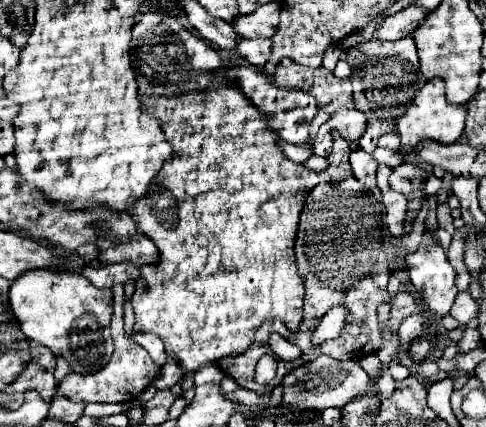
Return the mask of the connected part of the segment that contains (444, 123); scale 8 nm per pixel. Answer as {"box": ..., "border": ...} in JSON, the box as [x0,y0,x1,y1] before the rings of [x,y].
{"box":[398,78,466,150],"border":[[[432,78],[422,84],[420,92],[408,106],[406,114],[398,118],[398,134],[402,140],[404,150],[412,150],[420,140],[436,140],[442,144],[458,142],[464,134],[464,122],[466,122],[466,108],[462,104],[450,104],[444,96],[444,80]]]}

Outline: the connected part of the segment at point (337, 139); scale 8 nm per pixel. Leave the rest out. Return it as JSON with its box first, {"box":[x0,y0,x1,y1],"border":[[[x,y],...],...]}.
{"box":[327,131,351,164],"border":[[[337,131],[332,133],[334,143],[330,154],[327,156],[331,163],[341,164],[349,162],[349,155],[351,153],[350,143],[343,139]]]}

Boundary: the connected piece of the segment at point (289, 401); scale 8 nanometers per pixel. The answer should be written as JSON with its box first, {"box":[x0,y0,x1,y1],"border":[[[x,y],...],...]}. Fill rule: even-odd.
{"box":[284,356,370,408],"border":[[[320,356],[306,366],[294,370],[284,378],[284,400],[286,408],[344,408],[352,398],[366,392],[370,386],[370,376],[362,370],[356,360],[334,360],[330,356]]]}

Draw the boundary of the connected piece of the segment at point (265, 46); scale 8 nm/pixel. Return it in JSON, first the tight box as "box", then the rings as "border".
{"box":[238,38,272,66],"border":[[[240,38],[238,40],[238,54],[244,56],[254,66],[264,66],[272,54],[272,38]]]}

